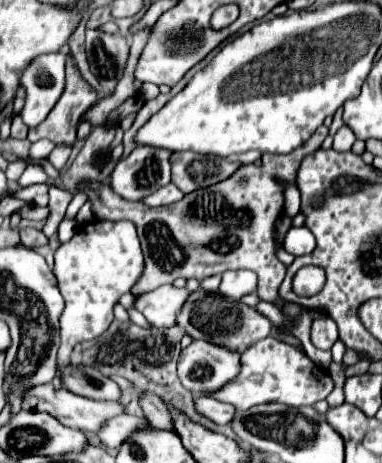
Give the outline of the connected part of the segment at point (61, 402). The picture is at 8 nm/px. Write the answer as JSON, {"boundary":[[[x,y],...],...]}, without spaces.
{"boundary":[[[42,384],[36,386],[32,390],[24,392],[24,410],[46,410],[48,414],[56,416],[62,424],[70,426],[70,428],[80,428],[80,430],[88,430],[88,432],[98,432],[98,428],[102,428],[112,416],[118,416],[124,412],[124,404],[120,402],[112,402],[112,400],[88,400],[84,396],[76,396],[68,390],[54,390],[50,384]]]}

